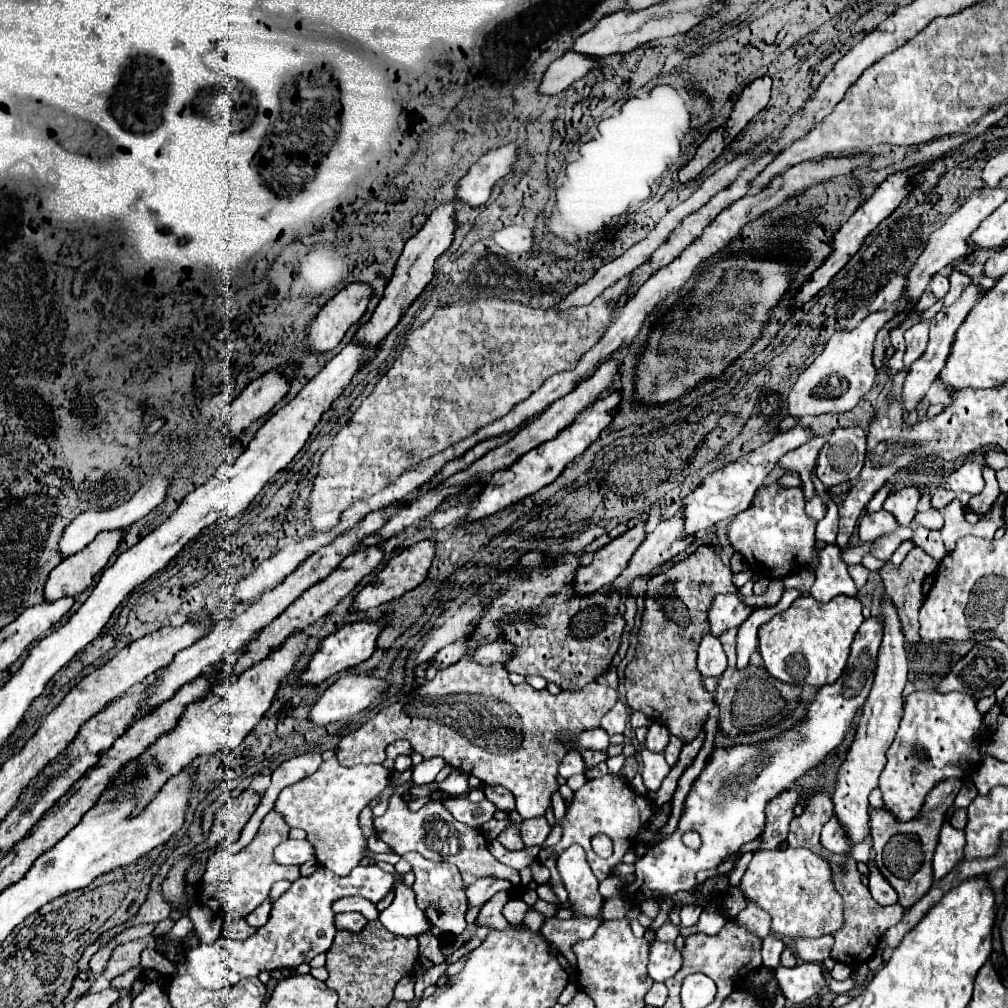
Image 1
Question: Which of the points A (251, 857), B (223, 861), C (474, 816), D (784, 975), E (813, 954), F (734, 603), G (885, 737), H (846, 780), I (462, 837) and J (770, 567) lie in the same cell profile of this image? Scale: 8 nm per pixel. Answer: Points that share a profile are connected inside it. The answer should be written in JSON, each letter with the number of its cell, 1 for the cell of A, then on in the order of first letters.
{"A":1,"B":1,"C":2,"D":3,"E":4,"F":5,"G":6,"H":6,"I":7,"J":8}

